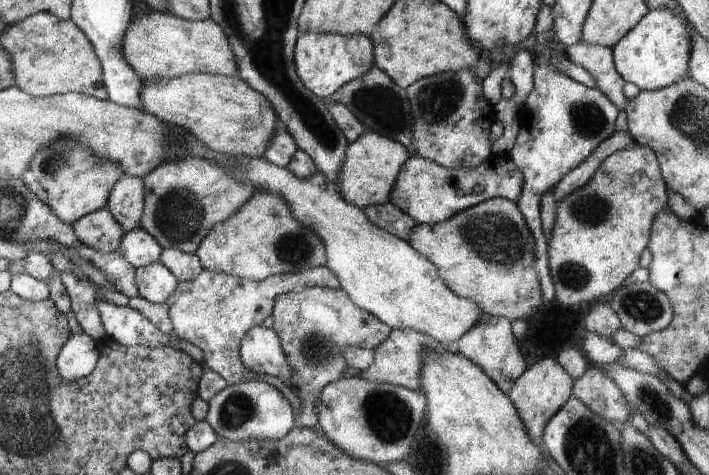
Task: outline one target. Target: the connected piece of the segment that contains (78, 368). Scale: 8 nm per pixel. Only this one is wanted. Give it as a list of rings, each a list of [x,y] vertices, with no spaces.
[[[86,331],[73,334],[58,358],[58,370],[62,378],[68,382],[78,382],[96,372],[101,359],[98,345]]]

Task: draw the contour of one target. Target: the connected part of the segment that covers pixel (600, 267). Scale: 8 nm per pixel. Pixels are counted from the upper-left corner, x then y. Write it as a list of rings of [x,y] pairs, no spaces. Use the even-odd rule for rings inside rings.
[[[634,141],[605,159],[582,192],[568,194],[557,203],[547,251],[555,298],[560,304],[602,300],[637,270],[642,252],[649,248],[654,218],[668,205],[666,185],[652,149]]]

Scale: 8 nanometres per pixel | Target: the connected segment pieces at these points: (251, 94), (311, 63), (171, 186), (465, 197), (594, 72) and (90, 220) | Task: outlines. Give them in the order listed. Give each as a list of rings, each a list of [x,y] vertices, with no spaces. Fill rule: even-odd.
[[[189,73],[178,78],[144,79],[144,110],[166,123],[182,126],[206,148],[229,156],[265,158],[266,146],[276,132],[278,115],[273,104],[240,76]]]
[[[306,32],[297,39],[294,52],[294,66],[297,68],[298,78],[306,88],[310,89],[318,98],[327,101],[341,87],[350,80],[364,76],[373,64],[373,41],[363,34],[341,34]]]
[[[187,156],[167,161],[152,174],[144,177],[144,182],[146,182],[146,210],[143,227],[152,236],[157,237],[165,249],[177,248],[182,252],[192,254],[198,251],[214,226],[236,214],[255,192],[252,184],[234,180],[224,168],[220,168],[216,162],[212,162],[204,156]]]
[[[508,155],[490,156],[474,170],[450,170],[433,160],[413,156],[404,162],[389,202],[398,205],[417,224],[438,224],[490,199],[507,198],[518,202],[524,187],[525,177]]]
[[[576,43],[565,47],[565,55],[574,64],[584,67],[584,70],[594,78],[600,92],[613,101],[618,110],[624,110],[629,100],[626,98],[625,79],[616,70],[613,61],[613,51],[600,45]]]
[[[109,206],[79,219],[75,227],[82,242],[104,254],[119,251],[127,233]]]

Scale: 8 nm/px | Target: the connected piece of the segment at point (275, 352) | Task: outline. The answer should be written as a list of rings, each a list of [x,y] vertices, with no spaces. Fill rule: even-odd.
[[[260,325],[250,330],[241,342],[241,359],[253,373],[278,376],[286,385],[292,384],[292,368],[274,329]]]

